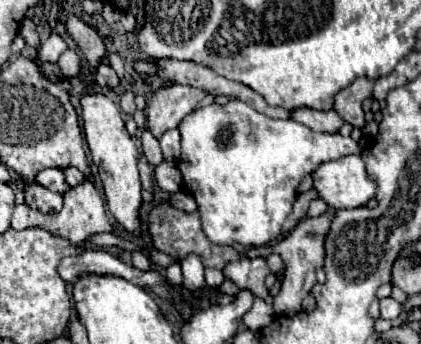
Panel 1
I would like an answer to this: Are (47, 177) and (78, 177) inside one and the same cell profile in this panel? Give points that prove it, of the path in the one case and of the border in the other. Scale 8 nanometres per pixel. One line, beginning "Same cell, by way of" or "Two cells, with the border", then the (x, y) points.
Two cells, with the border (63, 169), (64, 178), (66, 179), (66, 182), (71, 186), (71, 188)

